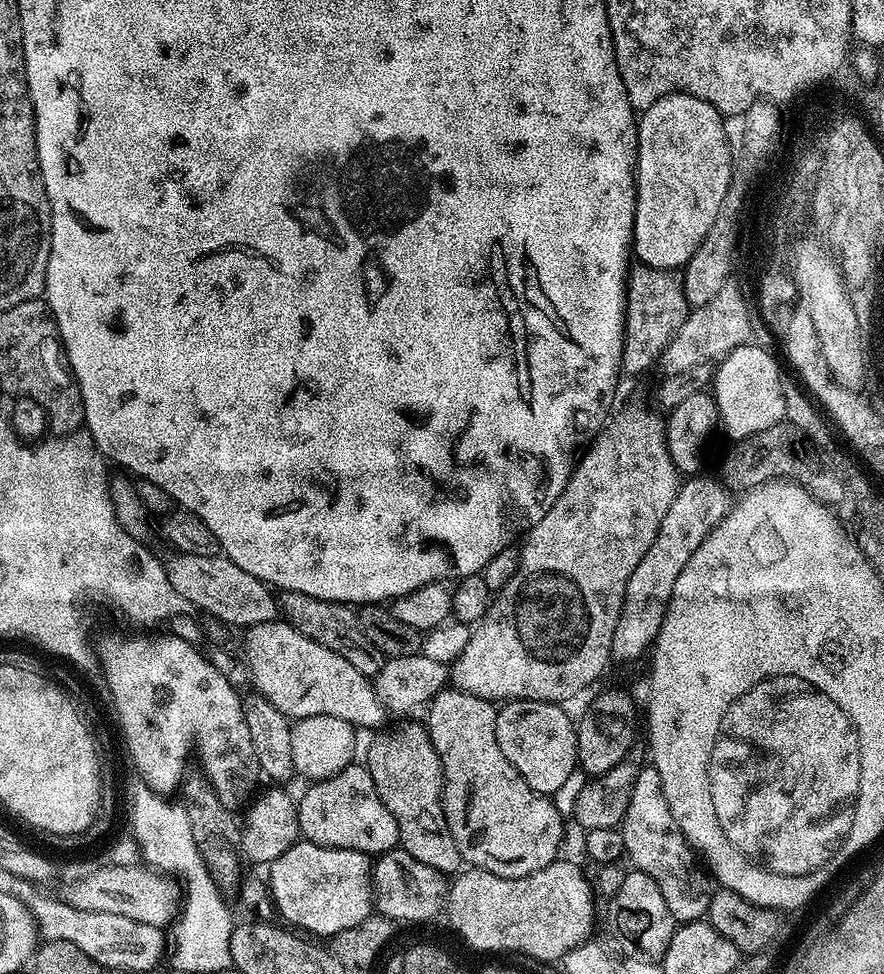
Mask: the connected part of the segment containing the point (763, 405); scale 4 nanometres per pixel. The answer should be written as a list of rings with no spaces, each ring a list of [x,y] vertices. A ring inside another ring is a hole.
[[[748,342],[719,363],[714,372],[714,395],[720,410],[720,424],[732,435],[733,441],[745,440],[750,434],[758,434],[768,427],[781,423],[779,385],[776,384],[776,370],[770,365],[773,353],[765,347]]]

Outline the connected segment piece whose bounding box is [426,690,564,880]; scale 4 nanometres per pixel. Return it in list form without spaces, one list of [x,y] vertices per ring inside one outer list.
[[[459,690],[439,691],[430,701],[430,709],[428,712],[428,720],[426,719],[426,727],[428,729],[428,737],[432,739],[434,750],[440,759],[440,765],[444,768],[444,790],[442,799],[444,802],[444,817],[448,823],[450,834],[454,838],[454,846],[458,846],[458,854],[461,861],[465,865],[481,868],[490,874],[498,874],[502,878],[509,880],[510,878],[522,878],[526,874],[534,874],[538,870],[542,870],[546,866],[550,866],[561,855],[560,843],[564,840],[564,820],[560,817],[560,812],[556,809],[556,804],[551,795],[543,792],[536,792],[530,786],[526,786],[526,782],[518,774],[518,770],[514,770],[514,766],[510,766],[510,761],[506,759],[506,754],[502,754],[502,746],[498,746],[496,741],[496,714],[497,705],[491,700],[482,700],[469,692]]]

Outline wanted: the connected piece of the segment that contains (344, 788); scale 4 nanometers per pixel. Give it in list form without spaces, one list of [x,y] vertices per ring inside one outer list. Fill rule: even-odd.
[[[350,763],[332,777],[309,783],[307,787],[296,810],[299,835],[303,839],[320,848],[349,848],[369,854],[390,852],[399,845],[394,814],[378,798],[374,778],[370,778],[363,763]]]

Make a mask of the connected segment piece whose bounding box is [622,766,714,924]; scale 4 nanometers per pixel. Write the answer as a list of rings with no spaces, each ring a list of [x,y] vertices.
[[[645,766],[637,771],[622,831],[626,860],[632,863],[629,865],[635,871],[654,878],[658,890],[662,890],[662,898],[666,898],[666,910],[670,910],[673,921],[688,924],[691,920],[701,919],[710,906],[714,884],[709,873],[698,863],[697,853],[682,834],[678,822],[674,822],[674,814],[670,814],[670,802],[666,802],[662,778],[658,778],[656,768]]]

